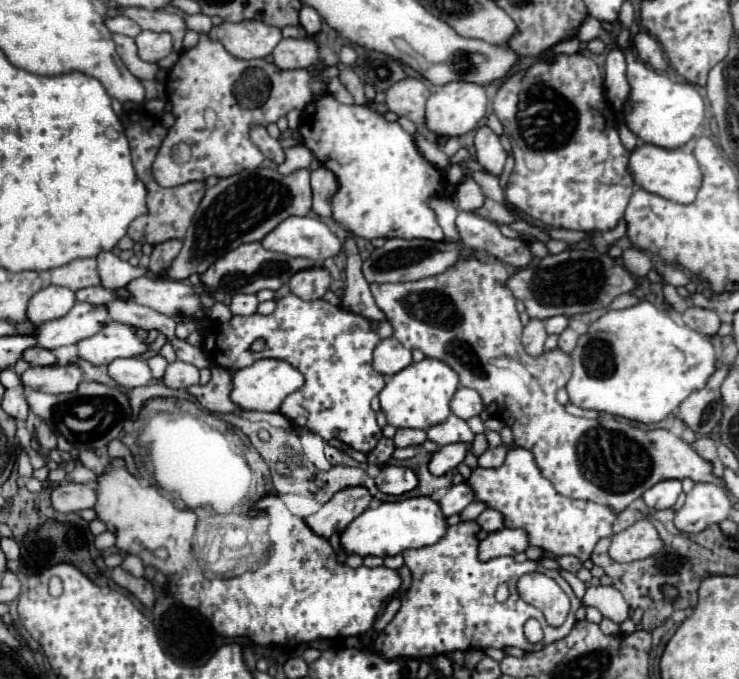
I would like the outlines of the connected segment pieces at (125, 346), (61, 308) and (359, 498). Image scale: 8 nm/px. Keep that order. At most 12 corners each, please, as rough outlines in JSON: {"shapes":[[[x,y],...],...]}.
{"shapes":[[[110,322],[98,334],[76,344],[78,358],[110,364],[150,348],[134,326]],[[46,286],[30,298],[34,326],[64,316],[76,298],[64,286]],[[366,488],[340,490],[306,524],[314,534],[340,534],[364,512]]]}

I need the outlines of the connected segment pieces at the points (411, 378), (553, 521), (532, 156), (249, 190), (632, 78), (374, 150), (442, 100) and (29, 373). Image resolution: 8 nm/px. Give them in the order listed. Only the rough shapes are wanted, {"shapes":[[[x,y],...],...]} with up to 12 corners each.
{"shapes":[[[412,362],[386,382],[390,426],[428,430],[450,416],[458,374]],[[534,454],[472,470],[476,502],[530,546],[590,558],[610,506],[558,494]],[[582,52],[494,96],[506,202],[608,230],[634,192],[604,78]],[[274,168],[208,188],[166,274],[222,254],[312,210],[310,170]],[[630,50],[624,122],[674,150],[704,122],[696,86],[670,82]],[[324,94],[302,144],[364,240],[444,242],[446,178],[398,122]],[[450,82],[426,104],[426,128],[458,138],[486,116],[484,86]],[[30,366],[22,384],[48,394],[74,392],[82,370]]]}

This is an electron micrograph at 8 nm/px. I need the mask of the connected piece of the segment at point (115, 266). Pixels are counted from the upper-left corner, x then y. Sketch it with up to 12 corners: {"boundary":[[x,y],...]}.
{"boundary":[[114,252],[98,254],[100,282],[108,290],[124,288],[146,274]]}

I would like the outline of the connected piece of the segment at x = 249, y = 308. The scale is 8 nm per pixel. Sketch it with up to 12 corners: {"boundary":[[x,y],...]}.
{"boundary":[[254,294],[232,296],[230,312],[248,316],[256,312]]}

